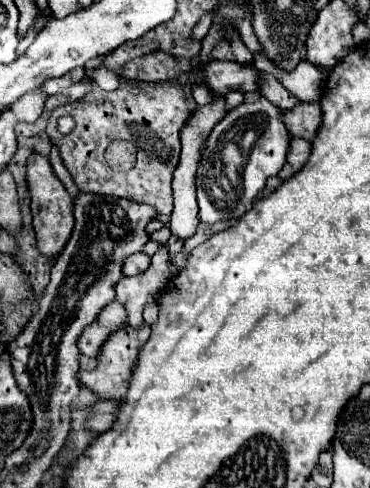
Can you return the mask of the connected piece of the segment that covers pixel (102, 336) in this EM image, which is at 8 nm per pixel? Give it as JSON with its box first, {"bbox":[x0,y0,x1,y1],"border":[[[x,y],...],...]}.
{"bbox":[78,302,126,356],"border":[[[110,302],[110,306],[106,306],[106,310],[102,310],[102,314],[98,314],[98,318],[82,332],[82,338],[78,340],[80,352],[86,356],[98,356],[102,344],[106,344],[114,332],[124,328],[126,322],[126,308],[120,302]]]}

